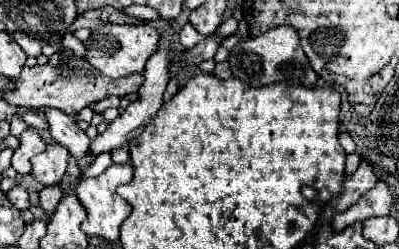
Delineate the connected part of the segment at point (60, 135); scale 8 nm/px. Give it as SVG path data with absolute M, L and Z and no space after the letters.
M44 108L44 116L50 124L52 138L56 142L60 142L64 148L68 148L68 152L78 160L80 168L84 170L92 162L92 158L86 156L88 146L90 146L90 138L86 136L86 132L80 130L78 124L74 120L70 120L62 110Z

